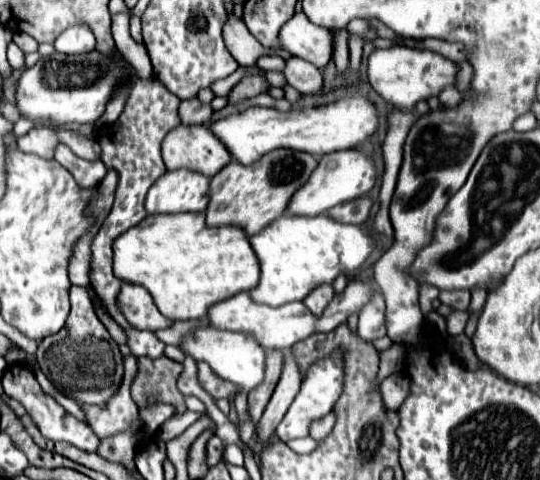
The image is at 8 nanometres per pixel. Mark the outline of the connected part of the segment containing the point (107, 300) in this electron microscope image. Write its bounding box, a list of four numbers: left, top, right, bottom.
[90,78,182,358]

